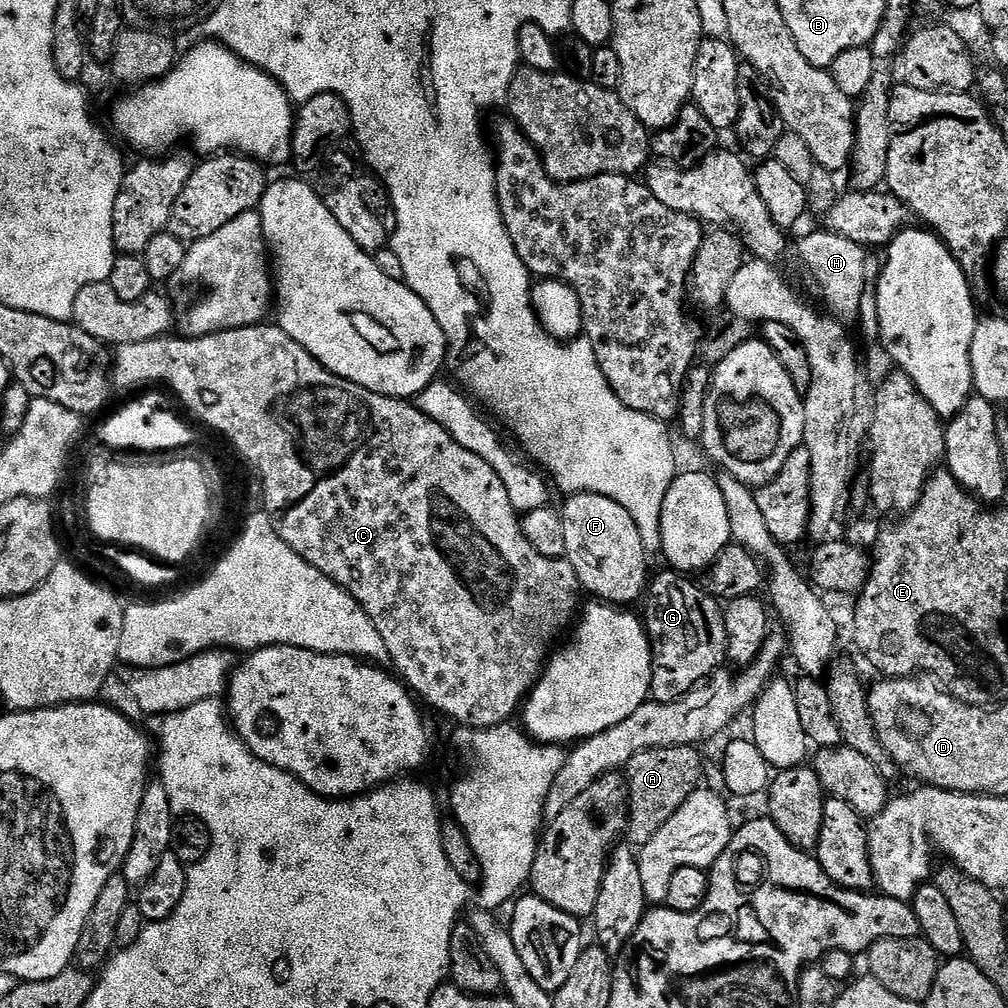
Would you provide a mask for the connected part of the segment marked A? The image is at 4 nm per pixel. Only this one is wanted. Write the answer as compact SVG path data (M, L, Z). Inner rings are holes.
M695 747L651 748L632 759L626 769L628 786L628 826L626 840L643 846L674 818L676 811L701 787L700 756Z

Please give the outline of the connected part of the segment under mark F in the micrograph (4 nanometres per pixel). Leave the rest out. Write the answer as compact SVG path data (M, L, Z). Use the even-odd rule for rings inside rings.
M593 492L567 497L562 507L562 530L566 536L564 556L574 566L580 587L593 592L597 601L613 606L632 606L645 595L650 583L649 553L638 534L634 518L618 502Z

